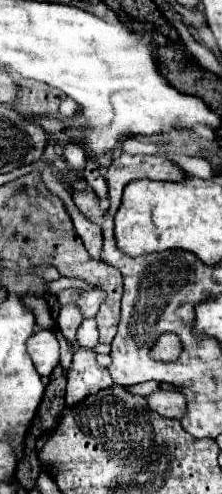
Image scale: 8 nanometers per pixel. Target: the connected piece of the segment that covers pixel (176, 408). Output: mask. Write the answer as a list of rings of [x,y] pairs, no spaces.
[[[158,390],[158,392],[150,394],[146,400],[154,412],[158,412],[166,418],[178,418],[180,420],[184,416],[186,398],[178,390]]]

